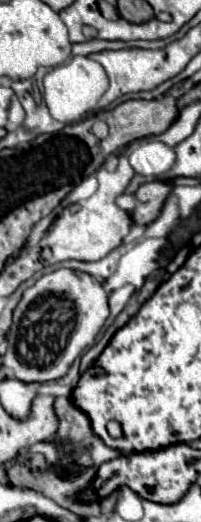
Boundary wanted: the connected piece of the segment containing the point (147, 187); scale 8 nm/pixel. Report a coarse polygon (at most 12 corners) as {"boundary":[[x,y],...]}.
{"boundary":[[169,181],[143,183],[131,211],[137,225],[149,225],[171,195]]}

